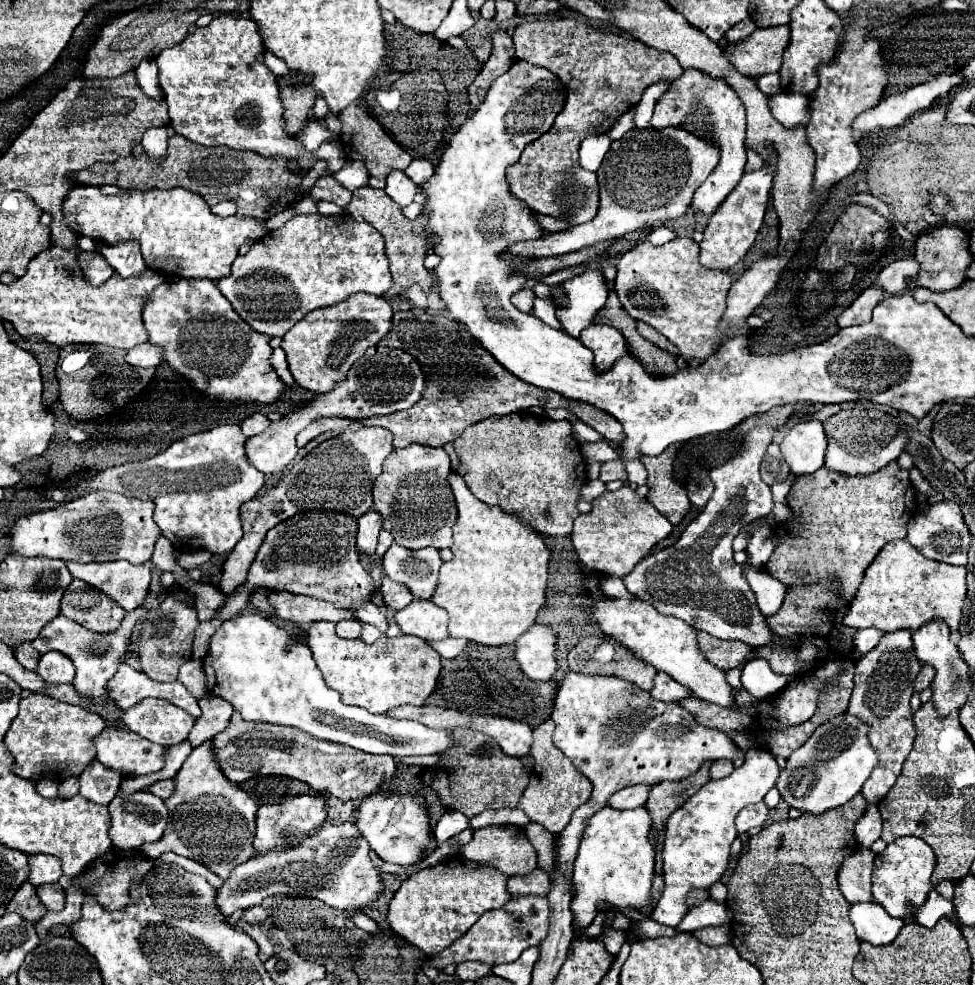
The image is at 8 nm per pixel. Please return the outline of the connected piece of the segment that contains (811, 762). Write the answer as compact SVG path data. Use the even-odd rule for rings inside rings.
M848 712L818 726L810 740L788 758L786 768L780 772L776 788L780 790L782 800L802 812L822 814L854 798L878 766L878 752L870 744L868 732L870 726Z

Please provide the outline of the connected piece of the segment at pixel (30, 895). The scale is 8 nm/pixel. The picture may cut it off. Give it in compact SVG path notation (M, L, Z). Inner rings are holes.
M24 882L24 884L18 888L18 892L14 894L14 898L10 900L10 904L8 904L6 910L20 914L20 916L22 916L26 922L30 922L30 924L40 922L40 920L44 918L44 914L48 912L48 910L44 908L44 904L40 902L40 898L36 896L34 886L28 884L28 882Z

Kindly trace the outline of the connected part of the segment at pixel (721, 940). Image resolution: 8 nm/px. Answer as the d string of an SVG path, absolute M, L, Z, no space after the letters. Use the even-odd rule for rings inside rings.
M708 926L708 928L702 928L702 930L696 930L692 932L696 938L700 938L704 944L712 944L712 946L720 946L720 944L728 944L732 940L730 936L730 928L724 926L724 928L714 928L714 926Z

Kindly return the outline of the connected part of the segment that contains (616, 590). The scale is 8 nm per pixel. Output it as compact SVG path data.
M604 576L604 580L602 580L602 592L606 596L610 596L610 598L634 598L626 590L622 578L618 578L618 576Z

